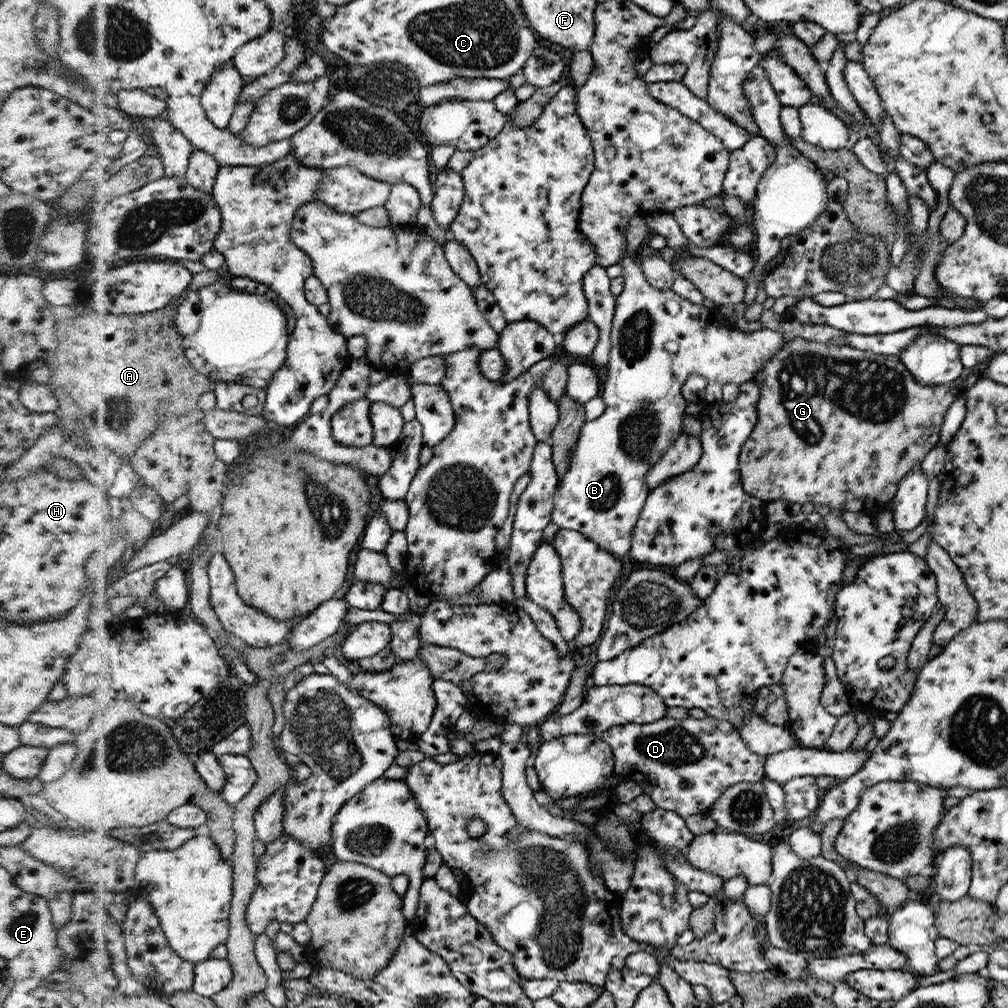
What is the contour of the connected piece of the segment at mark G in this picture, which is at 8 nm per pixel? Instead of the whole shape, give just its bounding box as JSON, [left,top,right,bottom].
[739,336,954,512]

